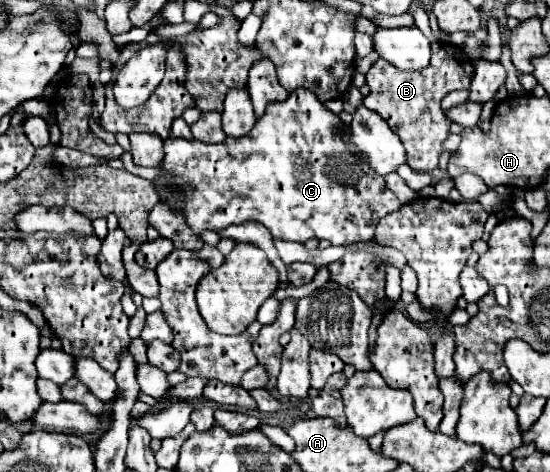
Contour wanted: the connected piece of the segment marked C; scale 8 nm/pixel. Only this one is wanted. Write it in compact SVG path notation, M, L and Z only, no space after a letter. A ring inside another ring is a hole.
M298 89L298 93L290 93L288 99L280 105L270 105L270 109L266 109L266 113L262 115L262 119L256 121L254 129L250 131L250 135L242 137L242 139L226 139L224 143L218 143L218 145L202 145L200 141L192 139L192 141L186 141L186 139L178 139L178 137L168 137L164 141L164 159L160 163L160 177L156 177L152 181L158 197L160 197L160 203L164 205L170 205L172 211L176 213L182 213L188 227L198 235L202 233L204 229L212 229L212 231L220 231L224 227L230 227L230 225L240 225L244 221L256 221L256 223L262 223L270 233L272 237L276 239L284 239L284 241L298 241L298 243L306 243L308 239L316 237L316 239L326 239L330 241L332 245L350 245L350 243L356 243L356 241L368 241L374 237L374 229L378 225L378 221L382 217L386 217L388 213L394 213L402 207L402 203L398 201L398 197L386 187L386 181L382 175L374 173L374 169L368 165L368 161L364 161L362 157L358 157L344 141L344 135L350 133L350 125L344 125L340 121L338 115L334 115L332 111L328 111L320 101L318 97L314 97L314 93L308 93L308 89ZM164 187L176 187L182 191L184 195L184 201L182 203L176 203L172 199L170 193L164 191Z

